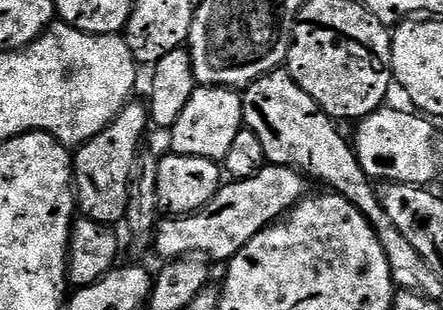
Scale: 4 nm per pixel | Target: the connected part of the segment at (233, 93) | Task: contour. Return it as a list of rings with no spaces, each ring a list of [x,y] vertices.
[[[197,85],[186,108],[182,108],[182,116],[178,116],[178,120],[172,125],[171,153],[223,160],[226,152],[230,152],[230,143],[234,141],[234,136],[238,136],[243,126],[244,99],[235,89]]]

